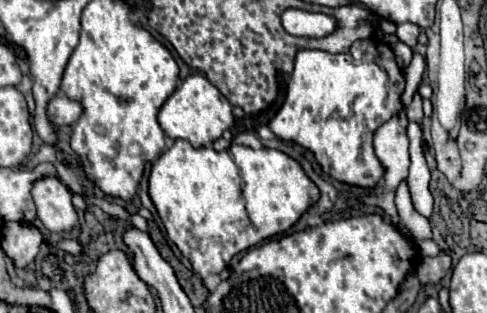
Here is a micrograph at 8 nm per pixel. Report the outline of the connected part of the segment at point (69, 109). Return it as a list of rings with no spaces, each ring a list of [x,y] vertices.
[[[54,96],[46,108],[46,116],[52,122],[52,126],[72,126],[80,114],[82,114],[82,106],[66,96],[62,98]]]

